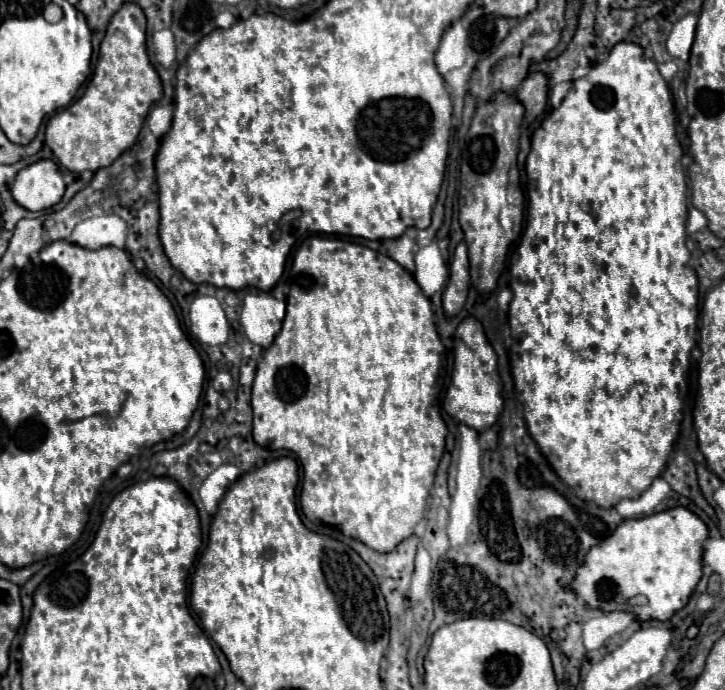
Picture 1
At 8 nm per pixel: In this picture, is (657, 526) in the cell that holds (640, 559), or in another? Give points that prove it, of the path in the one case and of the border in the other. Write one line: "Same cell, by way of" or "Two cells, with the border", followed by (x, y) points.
Same cell, by way of (651, 541)

